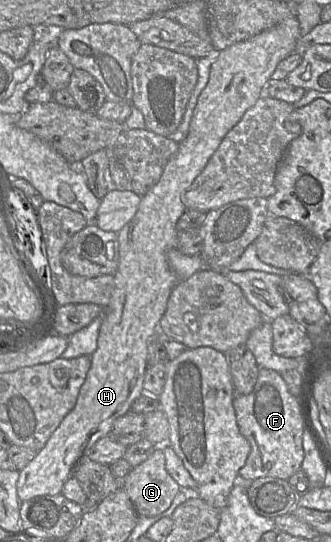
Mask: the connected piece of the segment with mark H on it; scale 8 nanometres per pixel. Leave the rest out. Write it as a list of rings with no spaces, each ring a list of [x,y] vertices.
[[[292,16],[251,38],[216,52],[210,67],[207,85],[197,99],[187,136],[179,143],[177,152],[166,164],[159,182],[141,197],[133,219],[117,233],[119,263],[113,275],[114,289],[109,304],[103,308],[103,320],[99,330],[97,349],[91,355],[91,366],[80,388],[74,408],[64,417],[44,448],[20,471],[17,494],[22,502],[38,496],[61,494],[64,483],[73,474],[77,463],[85,457],[96,441],[109,436],[114,421],[129,412],[132,403],[143,393],[148,341],[158,332],[159,322],[165,313],[171,291],[179,282],[169,266],[167,254],[169,250],[177,246],[176,224],[186,210],[183,196],[203,171],[225,135],[264,94],[278,63],[295,52],[299,37],[299,21],[297,17]]]

